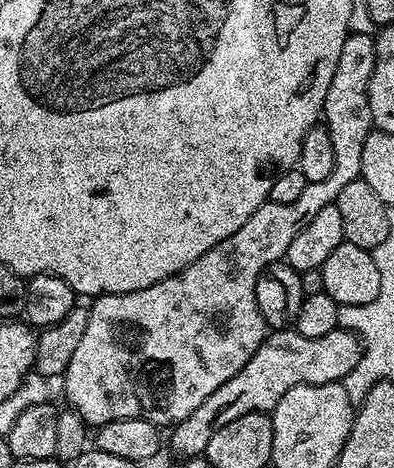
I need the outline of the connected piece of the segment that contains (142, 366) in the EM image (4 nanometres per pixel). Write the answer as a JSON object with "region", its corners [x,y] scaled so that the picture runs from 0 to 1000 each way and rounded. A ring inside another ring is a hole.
{"region":[[[891,71],[881,75],[873,98],[863,105],[863,124],[853,128],[853,156],[843,156],[843,182],[832,182],[832,207],[817,226],[822,269],[832,293],[843,293],[843,321],[853,327],[853,353],[843,353],[843,370],[832,380],[822,387],[779,391],[772,412],[761,412],[761,421],[731,438],[701,438],[683,429],[660,438],[660,447],[650,447],[650,455],[640,455],[640,464],[629,464],[629,472],[619,472],[619,481],[609,481],[609,489],[599,489],[599,498],[589,498],[589,506],[569,506],[569,515],[558,515],[558,524],[528,532],[528,541],[518,541],[518,549],[487,558],[487,566],[477,566],[457,583],[447,583],[396,609],[376,609],[376,618],[345,618],[335,626],[315,626],[312,630],[246,632],[231,645],[239,650],[226,650],[223,703],[213,703],[213,722],[203,729],[203,739],[193,744],[193,754],[183,754],[183,771],[173,771],[162,816],[168,816],[168,861],[231,915],[246,917],[261,912],[266,904],[315,900],[317,895],[363,895],[404,908],[419,908],[419,904],[439,908],[467,900],[467,891],[477,891],[477,882],[508,874],[508,865],[518,865],[518,857],[528,857],[528,848],[538,848],[538,840],[548,840],[548,831],[558,831],[558,823],[569,823],[569,814],[599,806],[599,797],[609,797],[609,788],[619,788],[619,780],[629,780],[640,754],[650,754],[650,746],[660,746],[660,737],[680,714],[670,677],[660,677],[660,660],[650,652],[650,600],[660,592],[660,583],[670,573],[688,571],[693,562],[723,556],[731,524],[741,524],[741,506],[751,506],[751,498],[761,498],[761,489],[772,489],[772,481],[782,481],[782,472],[792,472],[792,464],[802,464],[802,455],[812,455],[812,447],[822,447],[835,434],[850,432],[863,421],[873,395],[904,387],[919,372],[914,344],[924,329],[924,301],[934,301],[944,278],[939,226],[934,224],[934,173],[944,173],[944,147],[954,147],[949,85],[947,73]]]}

